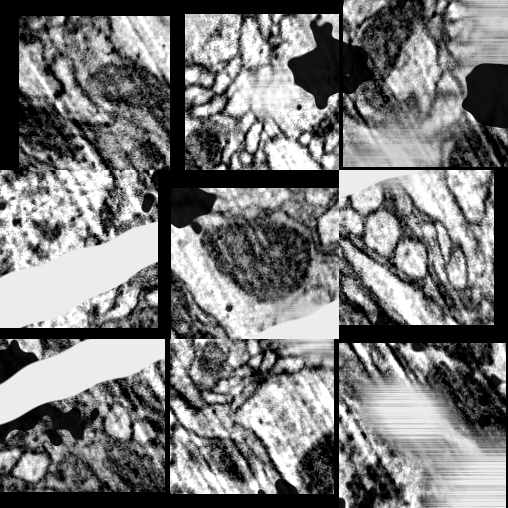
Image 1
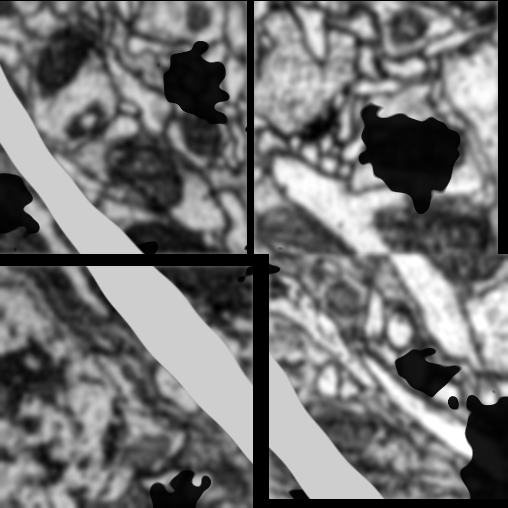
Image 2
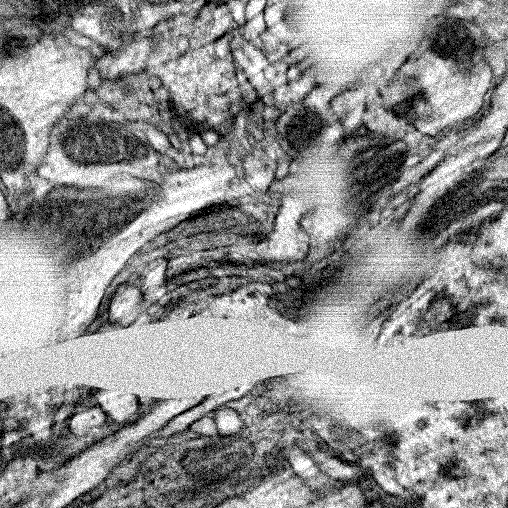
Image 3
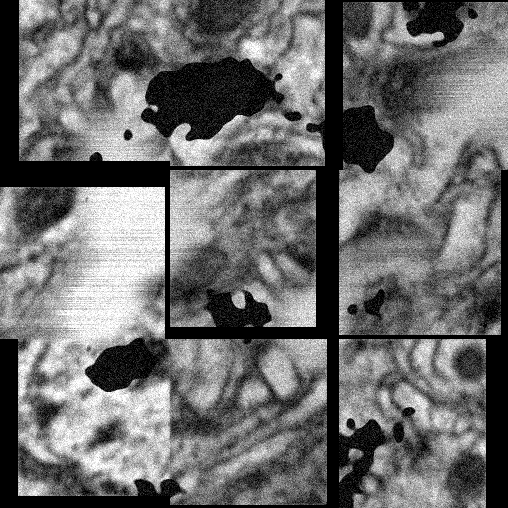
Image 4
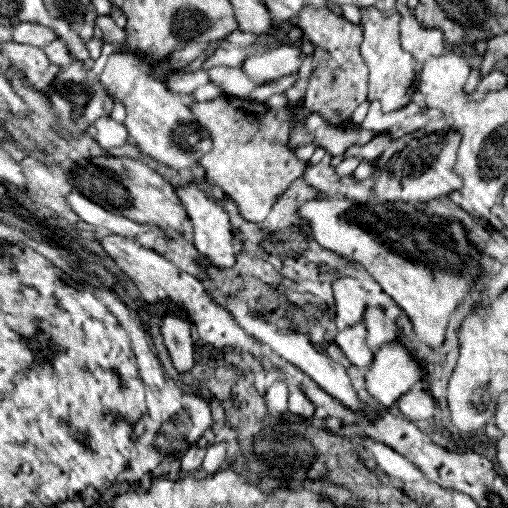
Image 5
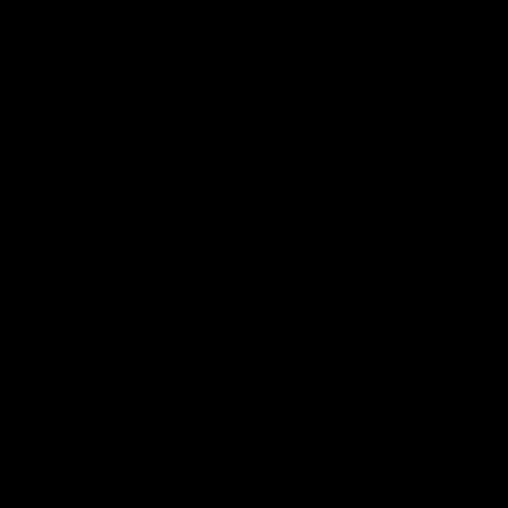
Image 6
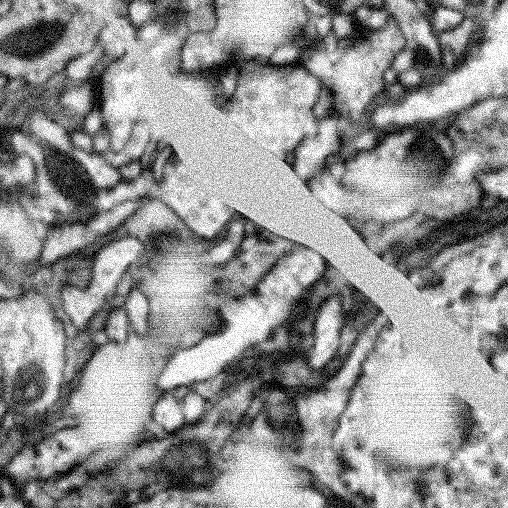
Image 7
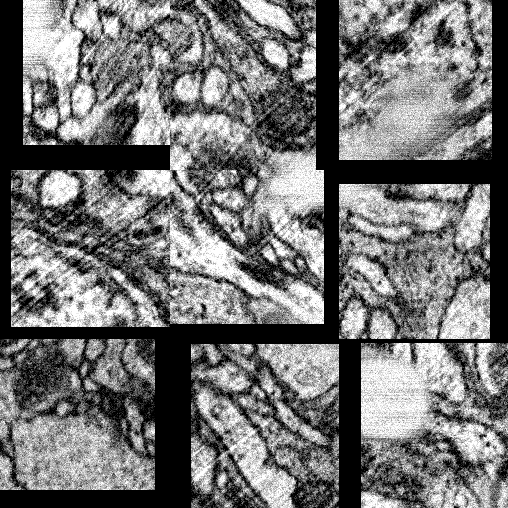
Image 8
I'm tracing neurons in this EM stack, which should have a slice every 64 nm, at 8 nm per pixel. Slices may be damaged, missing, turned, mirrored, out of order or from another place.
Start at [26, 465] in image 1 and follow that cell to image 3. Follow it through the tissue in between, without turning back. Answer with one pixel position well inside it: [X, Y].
[303, 463]

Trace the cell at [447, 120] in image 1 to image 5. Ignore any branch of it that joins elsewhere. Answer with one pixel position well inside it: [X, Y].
[111, 134]

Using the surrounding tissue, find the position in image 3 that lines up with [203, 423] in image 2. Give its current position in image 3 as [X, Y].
[297, 413]

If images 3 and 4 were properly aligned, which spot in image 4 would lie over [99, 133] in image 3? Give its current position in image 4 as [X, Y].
[261, 157]

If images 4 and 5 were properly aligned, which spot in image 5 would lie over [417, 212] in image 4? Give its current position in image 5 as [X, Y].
[257, 223]

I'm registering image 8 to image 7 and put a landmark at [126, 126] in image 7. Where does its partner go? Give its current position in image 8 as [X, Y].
[58, 85]

